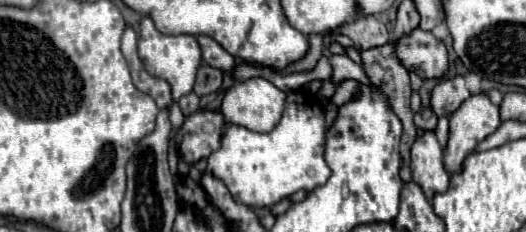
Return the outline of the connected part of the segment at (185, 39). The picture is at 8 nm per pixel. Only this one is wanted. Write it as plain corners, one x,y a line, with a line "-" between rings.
145,16
141,20
141,32
139,32
139,56
141,56
143,66
147,68
147,72
151,76
163,78
163,80
167,80
171,84
171,92
173,92
173,104
170,108
172,131
169,137
168,163
171,174
176,176
178,174
179,154
175,142
175,134
185,120
178,102
183,94
189,94
193,90
195,74
197,74
197,68
201,64
201,50
199,50
199,44
197,44
195,36
183,36
183,34
181,36
165,36
165,34
157,32
153,22
151,22
151,18

